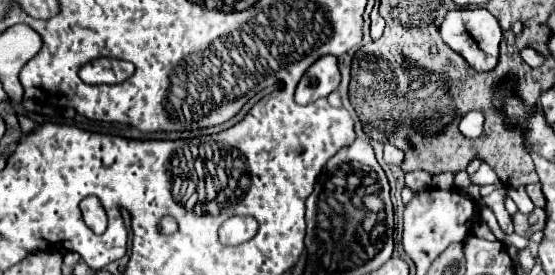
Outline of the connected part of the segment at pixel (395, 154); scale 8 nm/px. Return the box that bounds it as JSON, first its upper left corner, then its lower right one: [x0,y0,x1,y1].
[385,144,403,166]

